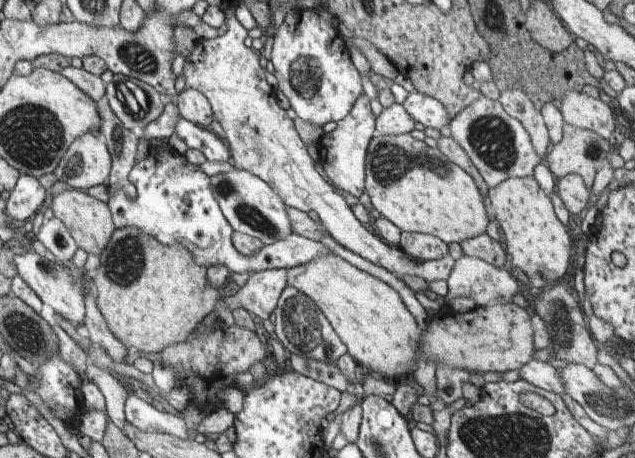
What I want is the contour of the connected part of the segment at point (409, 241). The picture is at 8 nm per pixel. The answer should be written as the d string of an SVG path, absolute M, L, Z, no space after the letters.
M401 232L398 247L408 257L418 262L438 260L449 254L449 246L440 238L427 233Z

